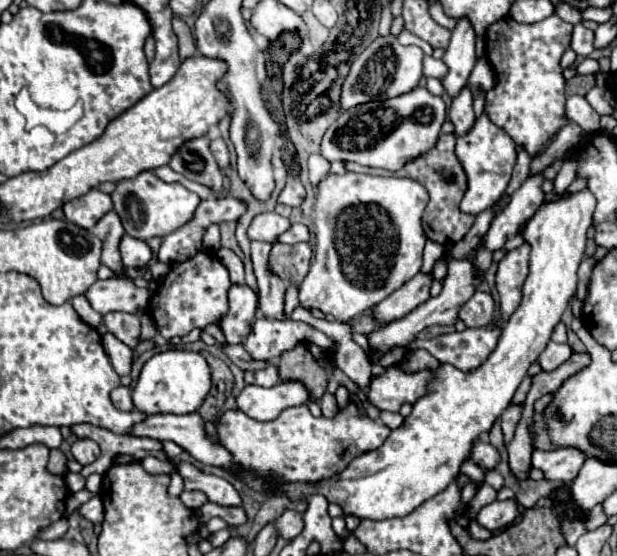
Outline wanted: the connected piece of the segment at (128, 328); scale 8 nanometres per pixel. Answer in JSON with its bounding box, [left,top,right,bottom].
[97,313,141,349]

